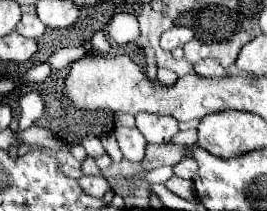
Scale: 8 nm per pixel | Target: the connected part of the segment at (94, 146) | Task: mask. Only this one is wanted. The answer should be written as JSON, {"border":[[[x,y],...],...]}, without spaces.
{"border":[[[94,135],[82,137],[82,139],[80,139],[80,145],[86,149],[86,155],[92,157],[92,159],[96,159],[96,157],[100,157],[100,155],[104,153],[104,147],[100,145],[100,139],[94,137]]]}

